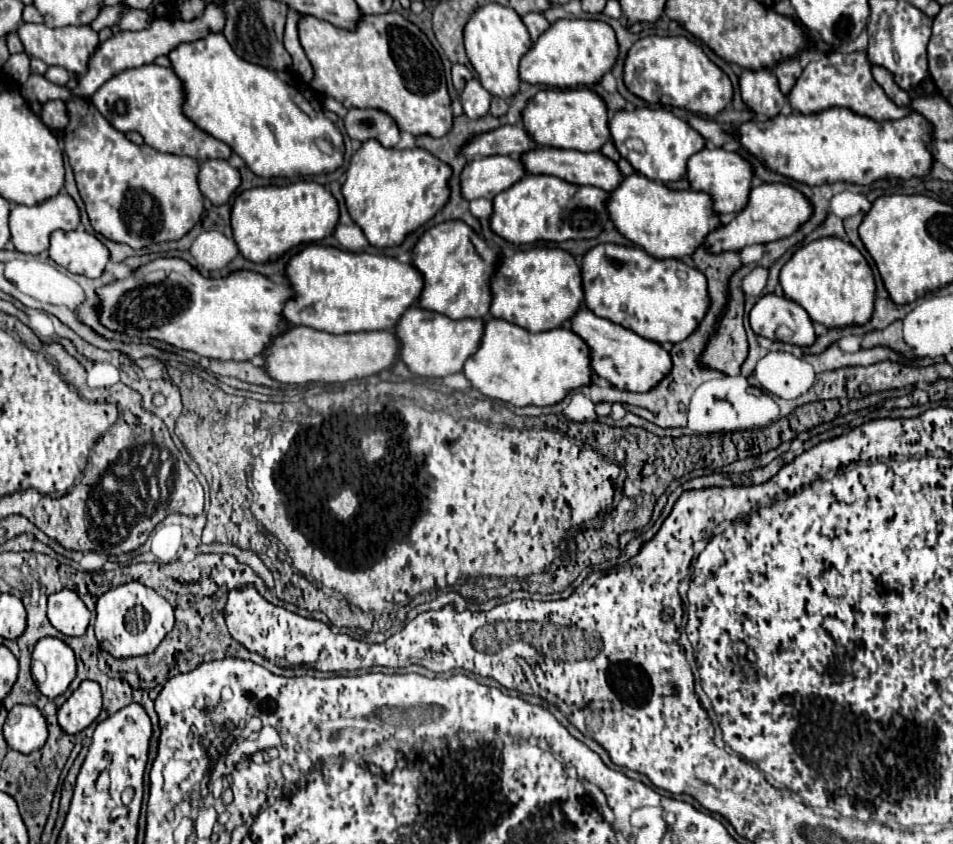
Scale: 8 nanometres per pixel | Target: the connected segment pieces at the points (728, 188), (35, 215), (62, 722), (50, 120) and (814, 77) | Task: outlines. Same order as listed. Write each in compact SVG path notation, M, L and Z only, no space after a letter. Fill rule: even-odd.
M721 147L717 149L701 149L699 153L691 155L687 161L687 181L693 191L703 191L713 199L713 211L717 213L737 213L741 207L745 207L749 197L749 183L751 183L753 171L751 165L741 159L737 153L725 151Z
M59 193L51 199L45 199L43 203L37 205L11 205L11 213L9 213L9 231L11 231L11 243L15 245L17 251L21 253L31 253L31 255L39 255L43 251L47 251L49 247L49 233L55 229L63 229L63 231L71 231L79 225L79 209L75 205L75 201L65 195Z
M83 681L77 691L59 707L59 727L67 735L77 735L89 727L101 713L101 691L93 681Z
M59 99L47 101L41 105L41 121L51 129L51 131L63 131L67 125L67 115L65 115L65 103Z
M827 53L819 59L811 61L797 83L791 87L787 95L789 105L799 113L817 113L829 107L845 107L857 115L869 117L873 121L889 121L889 119L901 119L909 115L911 111L907 107L897 107L885 91L875 83L871 75L871 65L865 55L859 53ZM851 71L851 73L849 73Z

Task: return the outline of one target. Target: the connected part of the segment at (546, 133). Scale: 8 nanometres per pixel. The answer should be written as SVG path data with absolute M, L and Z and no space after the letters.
M543 89L527 101L521 111L521 121L527 135L543 147L575 149L575 151L599 151L609 141L607 107L603 99L591 89Z

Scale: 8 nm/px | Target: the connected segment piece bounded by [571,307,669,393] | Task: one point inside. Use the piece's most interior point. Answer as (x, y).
(631, 363)

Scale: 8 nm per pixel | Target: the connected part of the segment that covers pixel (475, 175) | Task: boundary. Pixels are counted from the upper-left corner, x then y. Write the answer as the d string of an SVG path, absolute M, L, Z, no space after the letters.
M507 155L481 157L467 163L459 175L461 197L471 199L493 199L493 195L509 189L517 179L525 175L519 159Z

